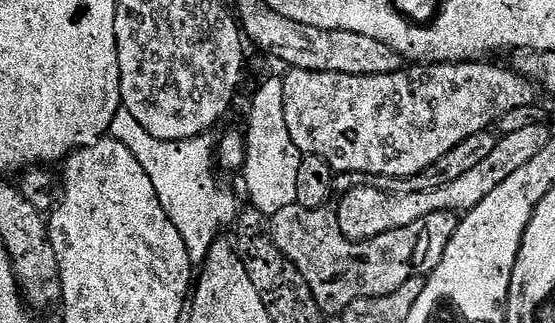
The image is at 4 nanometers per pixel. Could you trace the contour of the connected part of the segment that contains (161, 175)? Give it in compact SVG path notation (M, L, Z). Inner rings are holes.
M127 106L121 107L111 126L111 135L121 140L139 158L141 166L154 182L160 204L182 234L193 261L207 261L208 251L217 247L222 226L230 221L232 205L238 201L235 195L223 192L216 181L216 172L212 169L214 148L204 148L204 144L214 144L213 137L205 134L192 140L160 141L137 118L132 120L133 117Z

